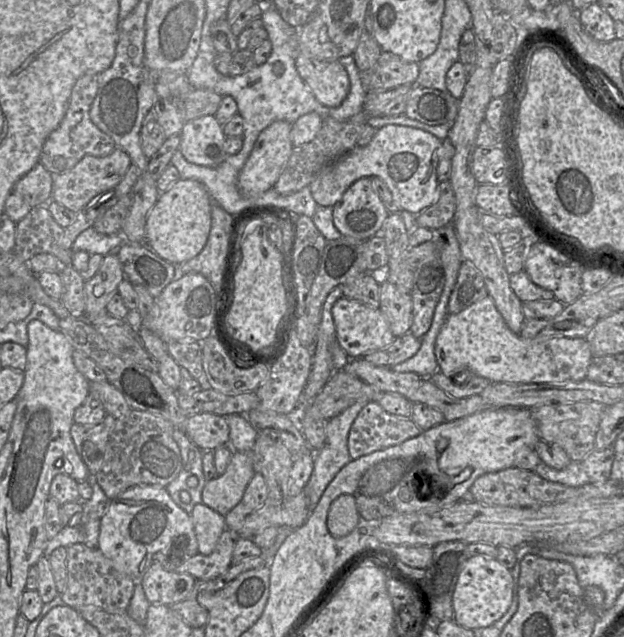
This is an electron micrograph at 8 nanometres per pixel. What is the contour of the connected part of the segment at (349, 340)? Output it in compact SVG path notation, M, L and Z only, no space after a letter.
M343 296L333 304L331 312L336 340L350 359L360 358L371 351L383 349L395 339L386 316L378 307L367 306Z

